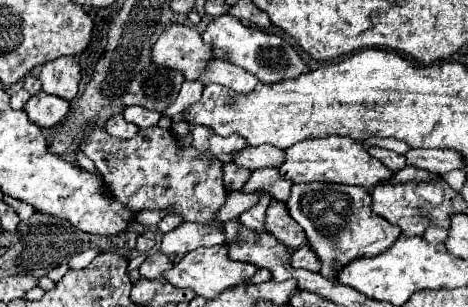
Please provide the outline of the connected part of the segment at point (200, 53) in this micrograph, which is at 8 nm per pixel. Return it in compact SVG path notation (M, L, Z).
M176 22L164 28L150 50L150 60L156 66L176 68L186 80L198 80L210 58L210 46L204 44L200 32L192 26Z

